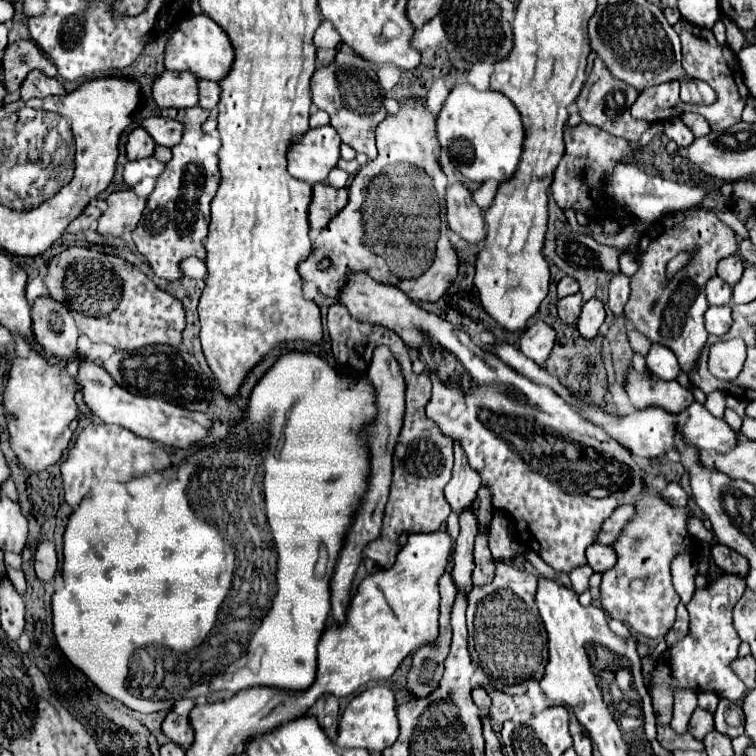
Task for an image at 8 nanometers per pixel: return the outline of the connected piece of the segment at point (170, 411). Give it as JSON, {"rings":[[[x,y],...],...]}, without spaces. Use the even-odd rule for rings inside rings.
{"rings":[[[86,360],[78,366],[76,380],[84,394],[84,402],[96,416],[100,416],[108,424],[124,426],[140,438],[148,438],[152,442],[158,442],[158,444],[164,444],[170,448],[192,448],[192,446],[200,444],[206,438],[206,434],[212,430],[212,420],[206,414],[190,412],[186,408],[178,408],[178,406],[158,400],[158,398],[134,396],[128,390],[120,388],[106,374],[106,370],[102,366],[98,366],[90,360]]]}

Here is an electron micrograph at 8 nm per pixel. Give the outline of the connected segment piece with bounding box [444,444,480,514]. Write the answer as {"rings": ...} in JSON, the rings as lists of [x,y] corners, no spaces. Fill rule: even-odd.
{"rings":[[[456,444],[454,446],[454,470],[452,480],[444,488],[444,496],[452,508],[452,512],[460,514],[464,508],[470,508],[476,500],[476,492],[480,488],[480,476],[468,466],[468,460],[464,456],[464,450]]]}

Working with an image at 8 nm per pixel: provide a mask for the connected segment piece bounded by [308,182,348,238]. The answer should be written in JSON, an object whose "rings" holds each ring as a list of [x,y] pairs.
{"rings":[[[326,182],[316,184],[314,194],[312,194],[312,204],[308,208],[310,236],[314,238],[346,204],[348,204],[348,190],[346,188],[336,190]]]}

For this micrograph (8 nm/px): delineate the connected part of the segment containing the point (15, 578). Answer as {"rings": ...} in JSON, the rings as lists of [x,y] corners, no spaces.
{"rings":[[[5,564],[7,570],[7,576],[12,580],[15,588],[20,592],[20,594],[24,595],[26,592],[26,579],[24,576],[24,572],[22,570],[14,569],[9,565]]]}

